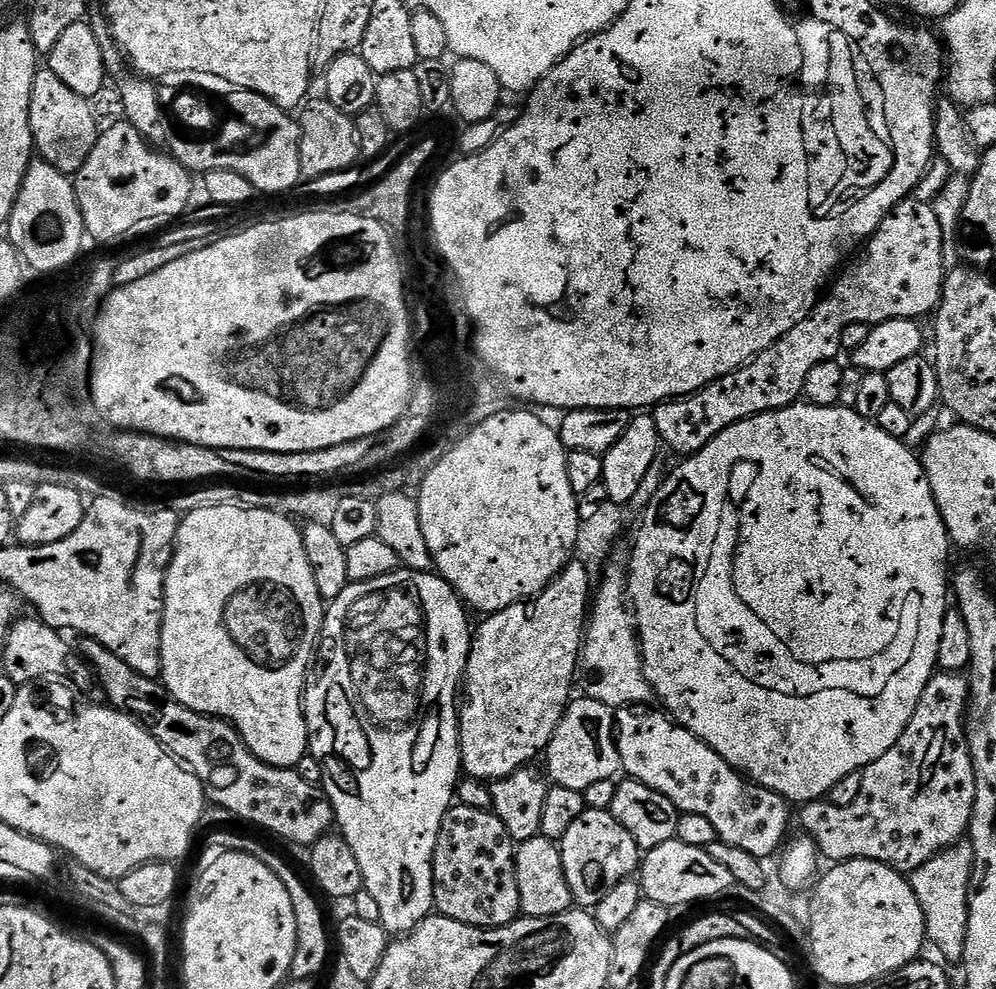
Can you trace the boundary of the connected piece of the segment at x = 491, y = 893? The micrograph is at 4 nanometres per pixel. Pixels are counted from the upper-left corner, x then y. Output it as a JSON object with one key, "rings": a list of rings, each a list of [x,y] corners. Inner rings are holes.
{"rings":[[[461,803],[449,808],[442,818],[432,859],[432,903],[435,911],[475,928],[506,928],[514,923],[521,915],[516,877],[516,845],[516,841],[506,831],[506,826],[502,826],[502,818],[498,818],[495,812],[474,810]]]}

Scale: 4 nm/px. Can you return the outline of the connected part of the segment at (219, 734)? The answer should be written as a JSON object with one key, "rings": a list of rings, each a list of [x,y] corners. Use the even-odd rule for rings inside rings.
{"rings":[[[80,636],[78,642],[80,642],[78,643],[80,657],[88,661],[102,692],[104,688],[105,694],[108,695],[107,703],[117,712],[125,712],[127,716],[139,720],[144,729],[163,748],[168,749],[171,756],[175,756],[188,771],[204,783],[204,795],[211,803],[213,800],[218,807],[233,812],[238,819],[249,820],[250,823],[257,824],[258,827],[265,828],[266,831],[273,832],[274,835],[281,836],[292,844],[311,846],[319,842],[323,836],[329,835],[334,824],[334,817],[332,804],[328,800],[328,795],[324,793],[323,787],[306,782],[306,778],[302,778],[291,768],[275,768],[262,762],[245,746],[243,738],[227,720],[207,716],[182,706],[169,694],[159,679],[151,680],[130,670],[130,666],[126,666],[126,662],[118,658],[118,654],[106,650],[106,646],[102,646],[94,638]]]}

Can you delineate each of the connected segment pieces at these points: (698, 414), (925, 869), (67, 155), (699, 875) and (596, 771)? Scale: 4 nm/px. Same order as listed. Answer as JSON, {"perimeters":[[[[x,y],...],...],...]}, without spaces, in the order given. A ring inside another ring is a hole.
{"perimeters":[[[[916,199],[903,200],[898,206],[894,206],[894,210],[890,210],[890,214],[886,214],[880,229],[867,241],[868,257],[857,264],[849,263],[847,265],[849,268],[845,267],[839,273],[840,281],[827,289],[826,295],[812,309],[812,313],[802,318],[802,322],[798,322],[794,330],[778,338],[778,342],[774,342],[762,354],[755,356],[749,364],[744,364],[738,371],[710,382],[702,391],[694,392],[691,396],[677,396],[674,400],[666,400],[655,405],[651,415],[658,426],[663,447],[673,448],[674,451],[681,452],[679,454],[681,457],[687,458],[705,448],[715,436],[722,434],[722,430],[763,412],[777,412],[779,408],[788,408],[797,403],[803,397],[806,377],[810,370],[814,370],[818,362],[835,360],[841,355],[842,334],[846,326],[855,324],[875,326],[891,320],[919,321],[920,316],[926,315],[927,312],[928,315],[935,313],[940,307],[940,295],[944,289],[946,275],[944,231],[935,207],[929,201],[927,204],[924,200]]],[[[961,842],[945,848],[930,862],[926,862],[914,873],[910,883],[918,902],[922,906],[927,923],[927,939],[948,960],[963,961],[968,929],[968,893],[972,891],[972,867],[976,865],[976,852],[971,843]]],[[[46,66],[37,71],[34,90],[30,90],[32,142],[39,159],[71,178],[82,170],[101,134],[101,129],[96,128],[96,116],[88,104],[91,104],[89,97],[74,94],[74,90],[70,90],[70,86],[66,86],[66,82]]],[[[677,839],[662,842],[662,846],[647,849],[643,853],[638,883],[647,899],[673,910],[679,910],[683,904],[712,900],[734,888],[730,870],[726,870],[722,862],[714,862],[707,848],[686,846],[686,842]]],[[[576,698],[569,703],[562,722],[558,722],[558,730],[554,730],[554,738],[546,749],[546,772],[551,783],[582,793],[594,786],[594,782],[613,779],[617,775],[615,772],[621,771],[613,709],[591,698],[583,699]]]]}

